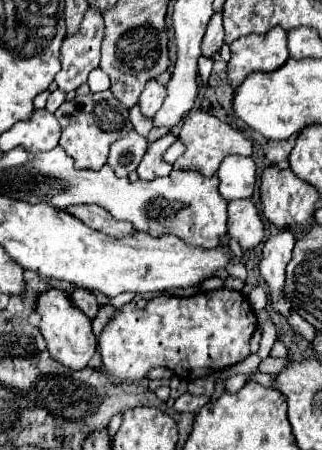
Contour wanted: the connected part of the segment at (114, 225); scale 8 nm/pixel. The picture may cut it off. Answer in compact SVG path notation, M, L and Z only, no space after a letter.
M74 205L74 207L68 207L66 211L76 215L88 227L98 229L98 231L112 235L112 237L126 237L130 233L136 233L134 225L130 225L128 221L114 219L104 207L98 207L98 205Z

